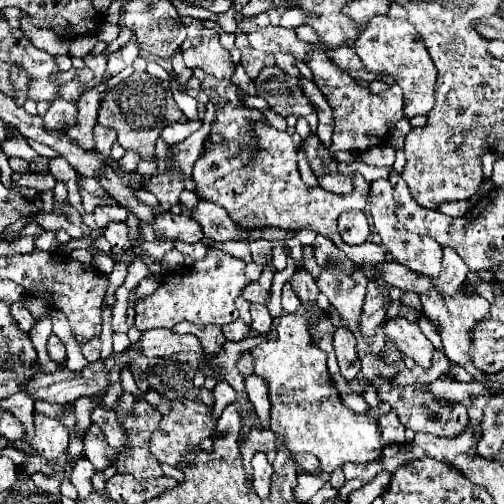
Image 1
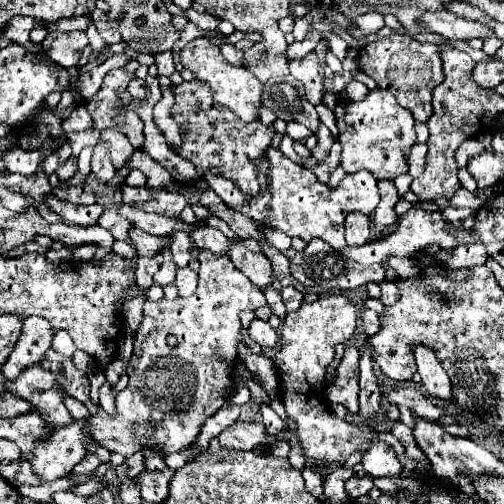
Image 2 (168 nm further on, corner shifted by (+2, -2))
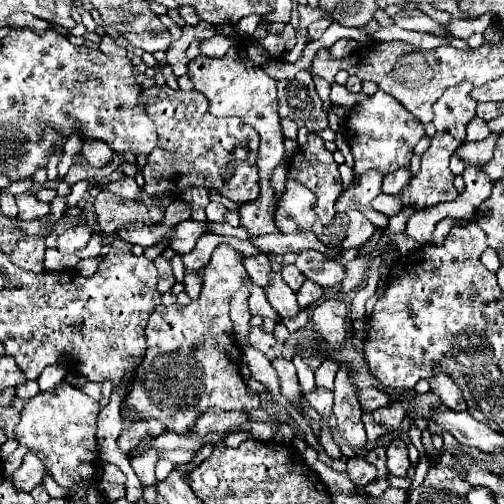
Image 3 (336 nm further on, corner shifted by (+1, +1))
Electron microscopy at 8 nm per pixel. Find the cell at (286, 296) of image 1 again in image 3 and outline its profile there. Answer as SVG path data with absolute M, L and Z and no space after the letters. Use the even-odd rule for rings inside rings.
M307 279L307 281L303 283L303 287L299 289L299 293L297 293L299 307L305 309L305 307L317 303L319 299L323 299L323 295L325 295L325 289L323 289L321 285L317 285L317 283L313 283L313 281Z

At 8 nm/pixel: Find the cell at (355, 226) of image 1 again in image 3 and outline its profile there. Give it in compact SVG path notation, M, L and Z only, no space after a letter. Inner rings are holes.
M347 209L347 217L349 217L349 227L347 227L345 239L341 241L341 249L361 247L373 237L375 225L357 209Z

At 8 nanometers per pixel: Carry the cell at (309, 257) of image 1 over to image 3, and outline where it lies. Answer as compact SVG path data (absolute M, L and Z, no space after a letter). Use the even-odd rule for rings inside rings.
M287 265L283 271L281 271L281 277L287 281L287 285L291 287L293 293L297 293L297 289L303 285L305 281L305 275L295 267L295 265Z

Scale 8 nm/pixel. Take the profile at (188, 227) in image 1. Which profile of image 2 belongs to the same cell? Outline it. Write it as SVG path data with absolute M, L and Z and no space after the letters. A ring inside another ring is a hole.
M196 224L194 230L188 232L188 236L202 250L210 250L216 256L224 256L226 254L228 238L216 228L210 228L210 226L204 226L204 224Z

